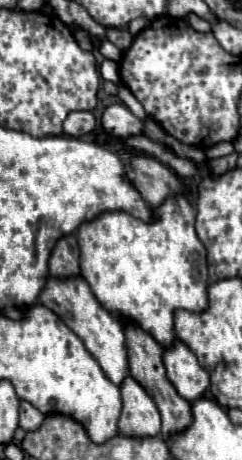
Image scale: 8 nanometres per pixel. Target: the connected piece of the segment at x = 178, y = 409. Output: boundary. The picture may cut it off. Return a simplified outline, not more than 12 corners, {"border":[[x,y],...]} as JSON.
{"border":[[125,323],[129,373],[153,397],[161,435],[191,423],[191,405],[173,389],[163,347]]}

